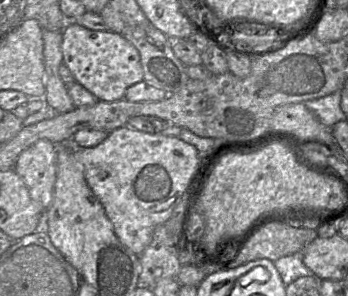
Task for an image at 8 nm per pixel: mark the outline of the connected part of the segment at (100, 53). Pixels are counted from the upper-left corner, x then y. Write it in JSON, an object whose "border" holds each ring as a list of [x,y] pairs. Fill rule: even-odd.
{"border":[[[68,21],[62,31],[63,62],[75,81],[99,101],[113,102],[124,98],[126,88],[143,80],[143,68],[138,50],[121,33],[90,30]]]}

